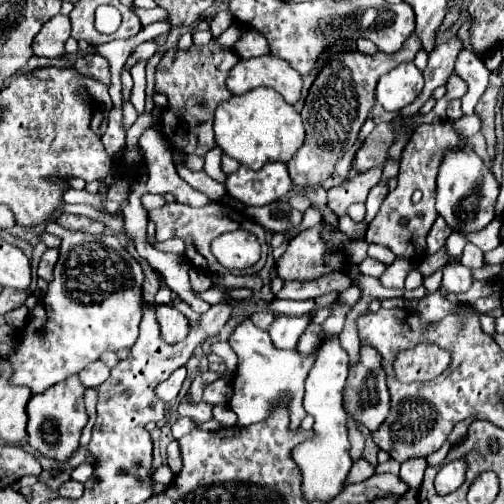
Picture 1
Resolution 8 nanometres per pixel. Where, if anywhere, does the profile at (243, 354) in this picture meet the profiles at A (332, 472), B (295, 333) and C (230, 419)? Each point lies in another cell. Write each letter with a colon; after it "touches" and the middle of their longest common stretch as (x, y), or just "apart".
A: touches (304, 382)
B: touches (275, 345)
C: touches (234, 413)

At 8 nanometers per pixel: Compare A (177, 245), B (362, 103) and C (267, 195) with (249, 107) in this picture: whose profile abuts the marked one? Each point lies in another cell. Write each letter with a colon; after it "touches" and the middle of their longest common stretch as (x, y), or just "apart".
A: apart
B: touches (303, 139)
C: touches (263, 165)

